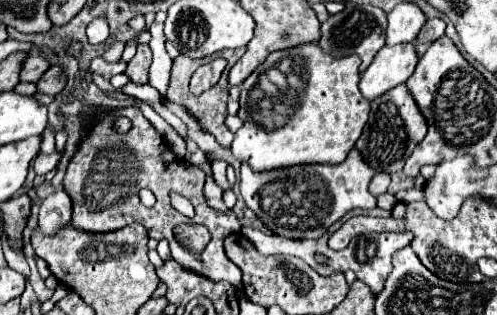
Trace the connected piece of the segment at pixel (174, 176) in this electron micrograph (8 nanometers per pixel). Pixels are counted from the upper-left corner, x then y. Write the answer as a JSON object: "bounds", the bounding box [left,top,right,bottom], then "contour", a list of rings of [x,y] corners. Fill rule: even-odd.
{"bounds":[65,108,243,292],"contour":[[[117,108],[113,112],[103,112],[99,116],[97,126],[91,130],[91,134],[79,144],[77,154],[67,166],[65,174],[65,190],[73,200],[73,224],[87,232],[111,232],[119,230],[131,222],[141,222],[149,236],[155,240],[165,238],[171,246],[171,256],[181,264],[181,268],[189,268],[191,272],[201,272],[201,276],[209,276],[209,280],[225,280],[233,284],[239,292],[243,290],[241,284],[241,270],[225,256],[223,252],[223,240],[229,236],[229,232],[239,232],[241,222],[235,216],[233,210],[217,212],[213,210],[205,196],[203,196],[203,184],[205,184],[205,172],[197,164],[189,164],[185,160],[179,160],[163,142],[161,134],[155,130],[155,126],[141,114],[139,108]],[[117,114],[123,114],[131,120],[131,128],[125,134],[115,132],[115,118]],[[149,188],[157,202],[153,208],[145,208],[139,200],[139,190]],[[169,192],[177,192],[185,198],[189,198],[195,206],[195,216],[191,222],[201,222],[211,230],[211,242],[205,248],[205,254],[201,260],[195,260],[189,252],[185,252],[179,242],[173,236],[173,228],[179,222],[187,222],[183,214],[179,214],[171,202]]]}

